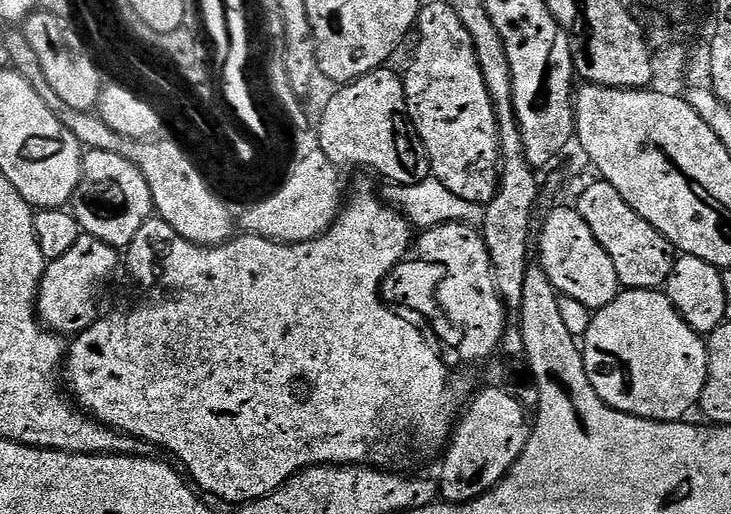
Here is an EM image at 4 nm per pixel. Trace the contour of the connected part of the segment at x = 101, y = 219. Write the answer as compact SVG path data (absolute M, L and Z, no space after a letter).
M106 150L84 152L82 174L70 201L70 210L87 235L102 238L102 242L117 250L127 249L134 234L138 234L144 223L154 216L146 178L142 178L140 171L129 160L118 154L106 154Z

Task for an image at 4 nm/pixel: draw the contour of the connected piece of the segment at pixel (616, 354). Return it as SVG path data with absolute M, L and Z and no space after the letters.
M629 288L621 291L620 295L610 302L610 306L597 308L592 313L590 330L582 337L582 351L584 354L584 365L586 374L590 378L590 386L598 390L598 398L606 402L614 410L622 410L631 416L646 418L647 420L662 420L665 422L680 422L685 419L684 416L691 408L695 409L700 402L700 395L708 381L708 346L705 337L701 333L694 331L687 322L678 314L678 310L670 302L667 291L657 290L654 288Z

